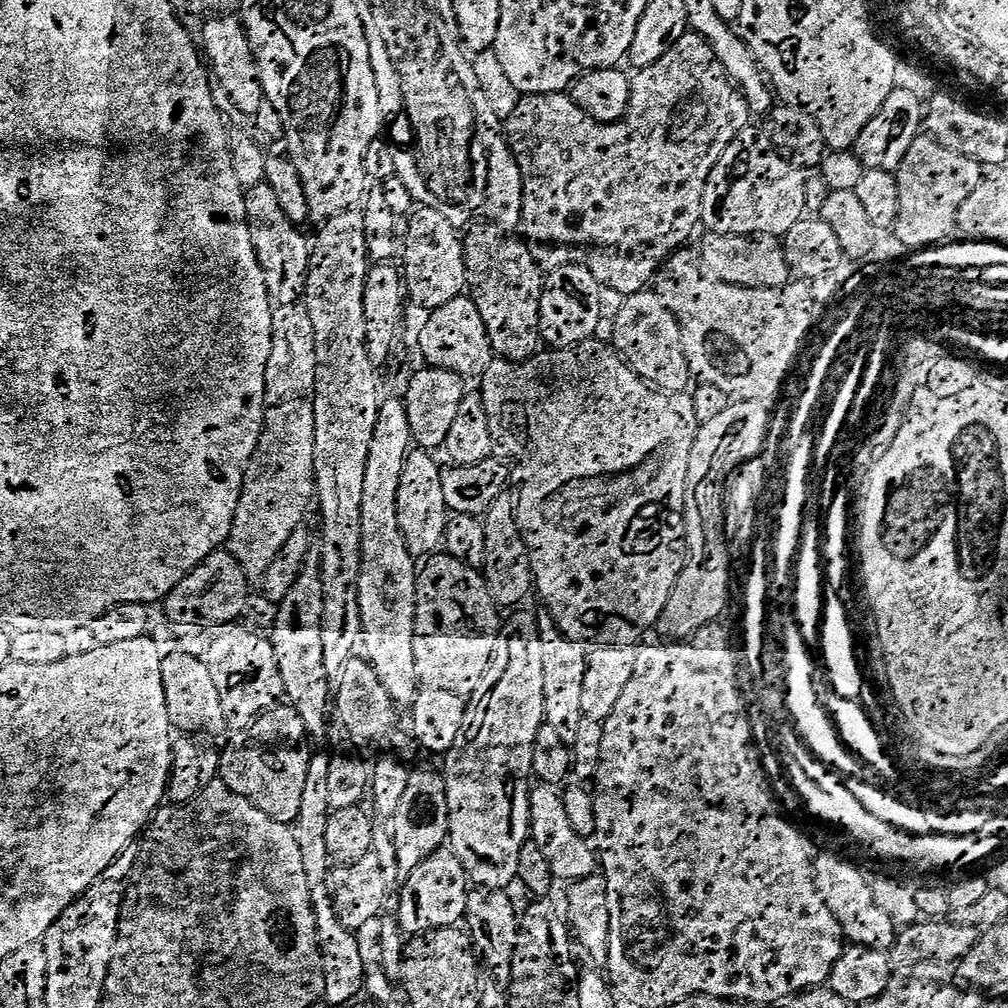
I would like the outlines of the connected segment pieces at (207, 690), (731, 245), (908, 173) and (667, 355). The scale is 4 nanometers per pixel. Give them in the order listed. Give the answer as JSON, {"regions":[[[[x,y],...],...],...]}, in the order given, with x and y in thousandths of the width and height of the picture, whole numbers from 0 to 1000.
{"regions":[[[[171,647],[160,654],[161,685],[165,688],[165,704],[172,723],[179,728],[210,728],[206,726],[223,725],[224,715],[220,696],[216,692],[216,684],[208,673],[208,665],[204,665],[201,654],[197,650],[189,651],[187,647]]],[[[703,229],[697,233],[694,254],[698,257],[697,265],[709,277],[737,286],[775,286],[787,277],[773,234],[729,234]]],[[[914,133],[909,140],[899,149],[892,167],[888,170],[891,183],[891,212],[893,213],[892,231],[901,242],[913,242],[920,238],[929,238],[940,230],[944,222],[948,202],[952,198],[962,196],[962,192],[972,184],[974,178],[974,164],[969,159],[958,157],[946,149],[938,149],[926,135]]],[[[650,289],[630,290],[618,299],[607,321],[606,344],[618,353],[632,371],[648,385],[656,389],[679,389],[683,377],[688,376],[677,343],[677,331],[671,313],[657,300]]]]}

